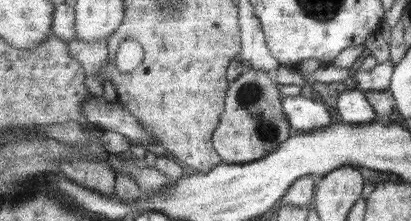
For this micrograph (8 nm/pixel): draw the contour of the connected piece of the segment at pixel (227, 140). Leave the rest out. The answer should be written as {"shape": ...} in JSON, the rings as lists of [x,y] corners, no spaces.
{"shape":[[[246,68],[231,81],[225,104],[221,124],[213,136],[214,147],[224,162],[243,164],[261,160],[290,139],[291,123],[283,106],[283,94],[280,93],[280,87],[269,73]]]}

